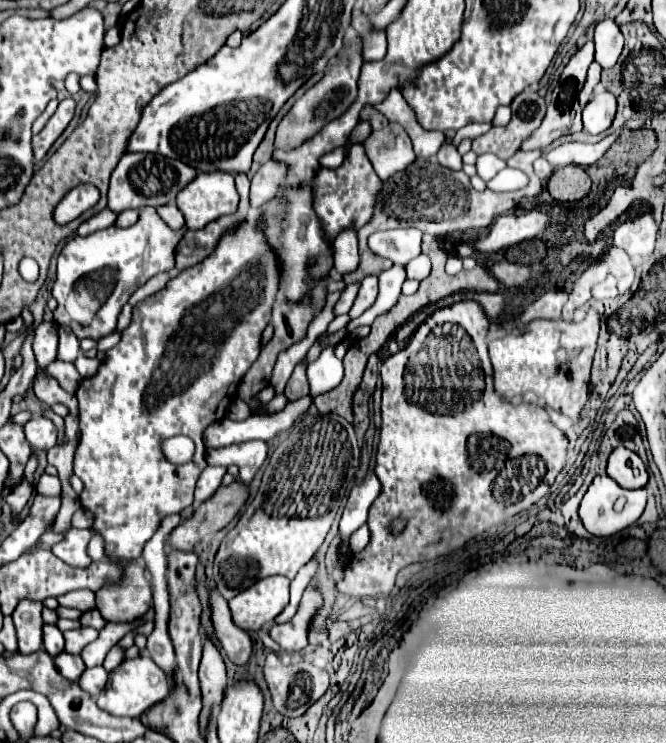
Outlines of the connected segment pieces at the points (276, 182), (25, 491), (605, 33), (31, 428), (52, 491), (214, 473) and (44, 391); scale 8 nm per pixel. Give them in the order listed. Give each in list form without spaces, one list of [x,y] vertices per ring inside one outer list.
[[[269,160],[259,168],[259,172],[251,178],[251,190],[249,190],[249,204],[251,210],[257,210],[261,202],[267,202],[273,198],[285,178],[285,166]]]
[[[23,480],[23,484],[13,488],[13,492],[7,496],[5,502],[11,506],[11,512],[13,512],[15,520],[19,520],[19,514],[23,512],[23,508],[27,506],[31,496],[33,496],[33,488],[31,488],[31,484],[27,480]]]
[[[607,18],[595,26],[595,60],[603,68],[615,66],[623,50],[623,34],[615,20]]]
[[[37,416],[37,418],[31,418],[27,424],[25,424],[25,436],[29,440],[29,444],[35,448],[35,450],[49,450],[57,444],[57,434],[59,430],[55,428],[55,424],[45,418],[45,416]]]
[[[43,474],[36,485],[36,491],[45,496],[58,496],[61,493],[58,476]]]
[[[207,466],[201,472],[201,476],[197,480],[197,488],[195,488],[195,502],[197,504],[205,502],[205,498],[209,498],[209,494],[213,494],[221,486],[225,472],[227,472],[225,466]]]
[[[39,368],[39,372],[37,372],[35,382],[33,382],[33,388],[35,388],[35,396],[39,400],[43,400],[45,404],[53,406],[53,404],[61,402],[61,404],[65,404],[69,408],[71,414],[77,416],[77,398],[73,394],[65,392],[53,376],[45,374],[43,368]]]

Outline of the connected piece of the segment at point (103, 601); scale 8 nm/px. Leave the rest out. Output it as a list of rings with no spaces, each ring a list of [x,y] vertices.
[[[119,562],[121,566],[129,566],[125,570],[125,578],[119,586],[107,586],[97,592],[101,616],[107,622],[133,622],[145,616],[153,608],[151,588],[145,582],[145,574],[139,562]]]

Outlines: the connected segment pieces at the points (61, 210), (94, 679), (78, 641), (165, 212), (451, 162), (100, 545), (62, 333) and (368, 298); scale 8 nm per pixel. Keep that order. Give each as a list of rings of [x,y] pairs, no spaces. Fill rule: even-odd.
[[[79,184],[71,188],[55,206],[53,220],[57,224],[67,224],[77,216],[81,216],[87,208],[95,206],[97,200],[99,200],[99,190],[93,184]]]
[[[93,666],[83,670],[83,674],[79,676],[79,686],[91,694],[91,698],[97,698],[99,692],[105,688],[107,684],[107,672],[103,666]]]
[[[77,628],[77,630],[63,632],[63,636],[65,636],[65,650],[71,654],[79,654],[83,646],[87,646],[99,636],[99,632],[93,628]]]
[[[165,204],[165,206],[157,208],[157,212],[159,212],[159,216],[161,216],[171,228],[181,228],[181,226],[185,224],[183,214],[181,214],[181,210],[179,210],[175,204]]]
[[[445,138],[445,140],[443,140],[443,144],[441,144],[439,152],[437,152],[437,160],[439,160],[443,166],[451,168],[451,170],[459,170],[459,168],[463,166],[463,164],[461,164],[461,154],[459,154],[457,148],[453,146],[453,140],[451,140],[451,138]]]
[[[95,534],[91,538],[88,544],[87,552],[88,555],[91,557],[92,561],[104,560],[105,557],[104,542],[103,538],[101,538],[99,534]]]
[[[59,326],[59,354],[57,360],[73,362],[79,356],[79,340],[77,336],[69,330],[69,326]]]
[[[365,276],[363,282],[361,282],[361,288],[359,288],[359,294],[349,310],[349,316],[351,318],[359,318],[367,308],[371,308],[377,300],[377,294],[379,294],[379,284],[377,284],[377,276]]]

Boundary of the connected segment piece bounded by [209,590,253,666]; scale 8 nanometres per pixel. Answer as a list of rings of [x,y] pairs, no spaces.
[[[217,590],[209,592],[209,608],[211,608],[213,638],[219,646],[219,650],[223,652],[223,656],[227,656],[233,664],[239,664],[239,666],[247,664],[251,650],[253,650],[251,636],[249,636],[249,632],[245,632],[233,624],[227,600],[221,598],[221,594]]]

